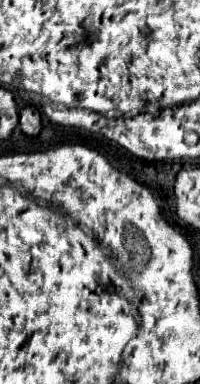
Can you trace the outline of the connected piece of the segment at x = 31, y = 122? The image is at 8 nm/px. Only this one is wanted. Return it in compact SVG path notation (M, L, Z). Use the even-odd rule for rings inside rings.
M26 106L18 112L18 118L20 118L20 128L24 134L28 136L38 136L42 124L40 124L40 112L34 108L34 106Z

